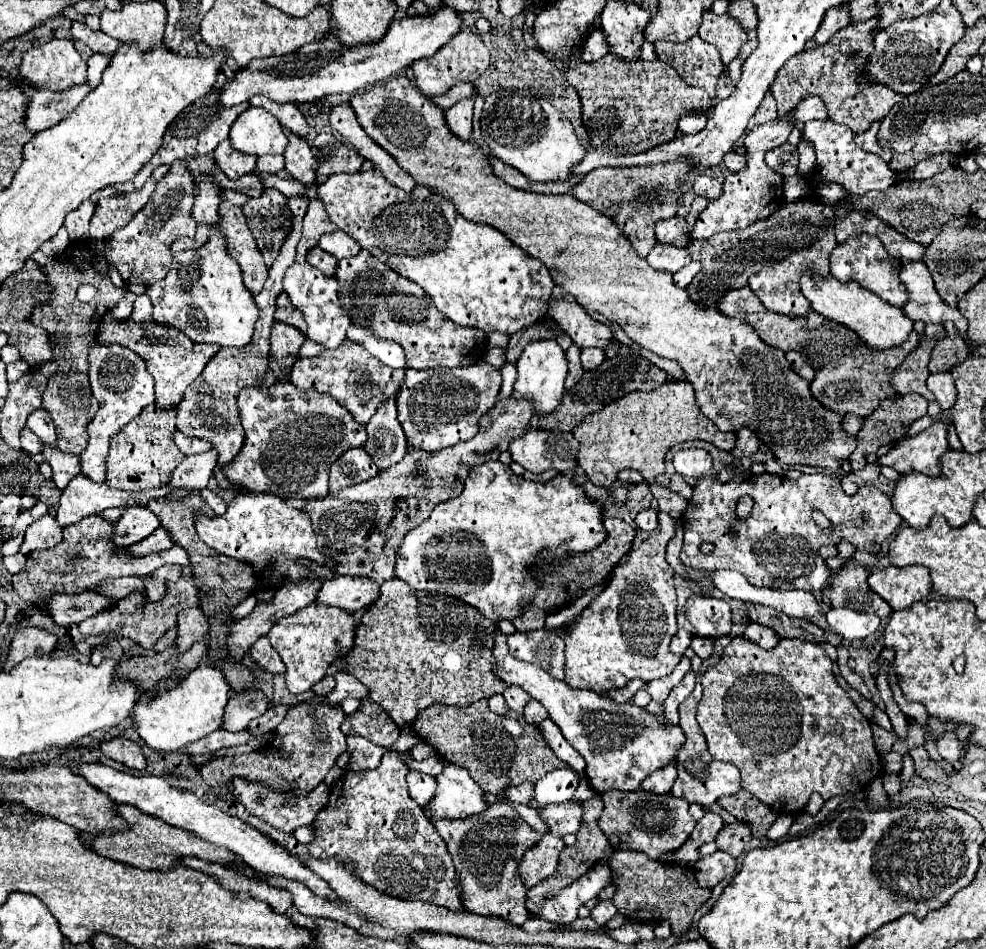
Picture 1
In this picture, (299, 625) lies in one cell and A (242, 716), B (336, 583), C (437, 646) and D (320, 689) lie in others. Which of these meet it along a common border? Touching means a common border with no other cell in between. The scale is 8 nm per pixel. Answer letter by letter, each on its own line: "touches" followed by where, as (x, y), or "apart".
A: apart
B: touches (335, 606)
C: touches (351, 649)
D: touches (320, 680)

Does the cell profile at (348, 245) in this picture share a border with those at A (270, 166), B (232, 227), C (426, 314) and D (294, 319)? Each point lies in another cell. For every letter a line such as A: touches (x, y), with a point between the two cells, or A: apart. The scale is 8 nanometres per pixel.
A: apart
B: apart
C: touches (350, 256)
D: apart

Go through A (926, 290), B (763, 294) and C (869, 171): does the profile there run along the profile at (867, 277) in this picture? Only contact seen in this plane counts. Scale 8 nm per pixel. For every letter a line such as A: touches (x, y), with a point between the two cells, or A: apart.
A: touches (904, 285)
B: touches (829, 258)
C: apart

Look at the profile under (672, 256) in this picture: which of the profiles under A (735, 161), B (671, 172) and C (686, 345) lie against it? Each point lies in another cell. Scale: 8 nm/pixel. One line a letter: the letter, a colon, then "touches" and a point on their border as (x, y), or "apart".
A: apart
B: touches (650, 250)
C: touches (657, 269)

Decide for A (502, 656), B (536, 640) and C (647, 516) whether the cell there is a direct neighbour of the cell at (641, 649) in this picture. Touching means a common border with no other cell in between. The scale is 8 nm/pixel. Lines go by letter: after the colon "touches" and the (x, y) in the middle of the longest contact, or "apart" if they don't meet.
A: touches (583, 688)
B: touches (564, 657)
C: touches (658, 523)

